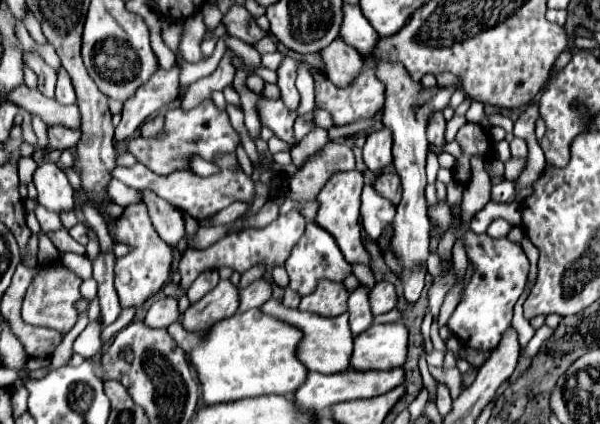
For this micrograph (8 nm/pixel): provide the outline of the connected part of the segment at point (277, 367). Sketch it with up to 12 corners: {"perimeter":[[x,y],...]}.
{"perimeter":[[261,310],[173,322],[205,404],[289,396],[301,330]]}

